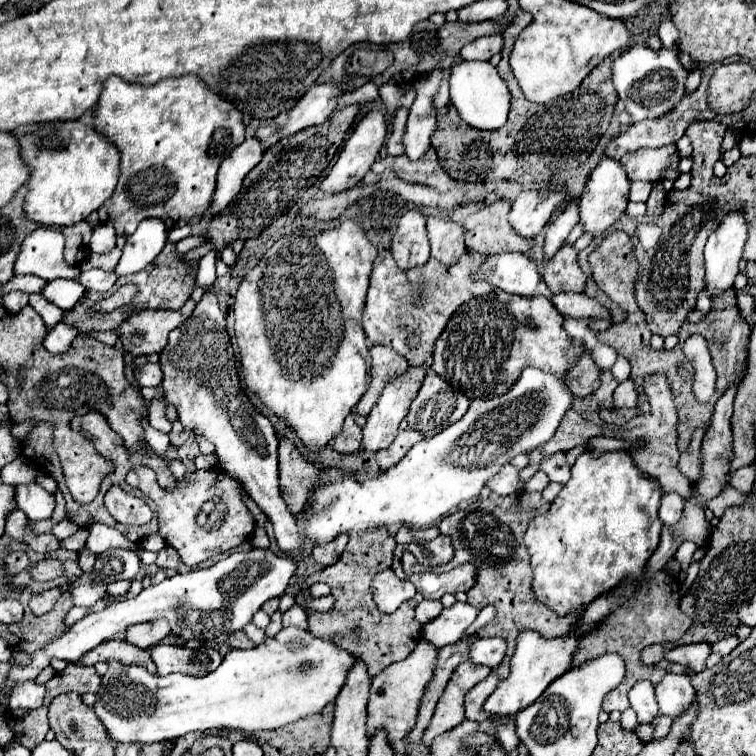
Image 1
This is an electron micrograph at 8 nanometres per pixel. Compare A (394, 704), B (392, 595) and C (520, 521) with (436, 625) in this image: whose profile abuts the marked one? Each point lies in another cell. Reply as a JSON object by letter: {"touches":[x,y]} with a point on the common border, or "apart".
{"A":{"touches":[430,644]},"B":"apart","C":{"touches":[473,606]}}

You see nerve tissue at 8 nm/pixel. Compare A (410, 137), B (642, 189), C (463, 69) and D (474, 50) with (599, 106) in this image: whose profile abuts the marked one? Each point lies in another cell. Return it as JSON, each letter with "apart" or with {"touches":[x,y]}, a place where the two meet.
{"A":{"touches":[435,129]},"B":"apart","C":{"touches":[507,115]},"D":{"touches":[503,42]}}

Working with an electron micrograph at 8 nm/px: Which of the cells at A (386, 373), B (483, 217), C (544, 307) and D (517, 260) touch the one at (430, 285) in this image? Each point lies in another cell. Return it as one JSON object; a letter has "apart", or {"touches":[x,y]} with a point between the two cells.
{"A":{"touches":[393,350]},"B":{"touches":[476,251]},"C":{"touches":[454,313]},"D":{"touches":[481,280]}}

